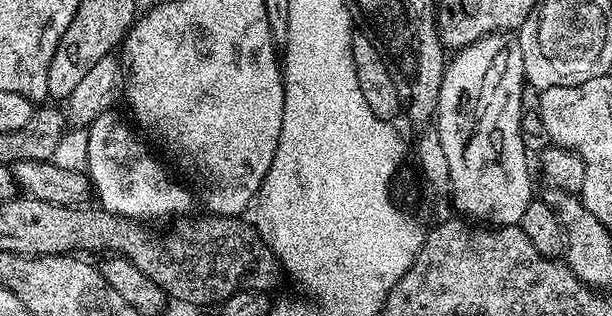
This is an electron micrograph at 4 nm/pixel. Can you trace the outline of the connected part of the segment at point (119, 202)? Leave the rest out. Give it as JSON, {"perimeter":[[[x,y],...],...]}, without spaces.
{"perimeter":[[[113,110],[104,112],[87,128],[89,137],[84,167],[87,169],[92,195],[95,200],[97,196],[96,203],[101,211],[138,222],[172,221],[174,218],[188,217],[194,211],[194,193],[192,196],[183,185],[176,184],[169,177],[168,170],[149,153],[150,145],[134,131],[130,121],[120,120],[115,113]]]}

